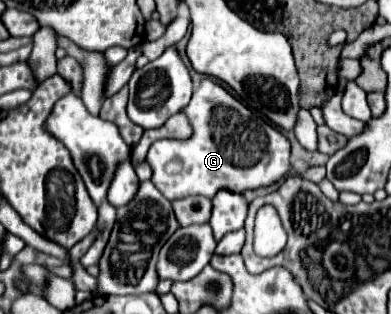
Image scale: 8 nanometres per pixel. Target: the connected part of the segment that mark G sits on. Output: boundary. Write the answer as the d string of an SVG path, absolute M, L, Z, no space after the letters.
M205 78L199 84L199 88L193 92L191 102L181 112L187 116L193 128L193 134L187 140L163 138L163 140L153 142L145 158L153 170L151 182L159 188L159 192L167 200L179 200L185 196L213 198L215 192L221 188L229 188L233 192L245 192L249 188L269 186L291 170L289 140L279 130L275 130L271 124L255 116L247 106L243 106L237 98L233 98L223 86L219 86L211 78Z

